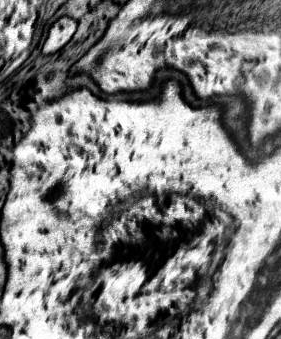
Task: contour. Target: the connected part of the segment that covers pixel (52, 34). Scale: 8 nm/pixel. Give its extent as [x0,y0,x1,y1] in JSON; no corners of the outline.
[42,17,76,55]

